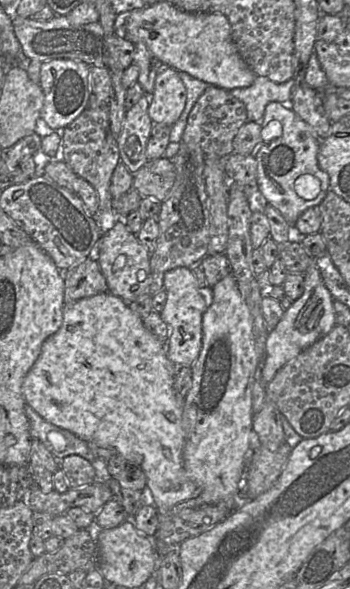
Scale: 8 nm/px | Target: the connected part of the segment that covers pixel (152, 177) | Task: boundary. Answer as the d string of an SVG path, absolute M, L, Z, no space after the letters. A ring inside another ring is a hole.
M161 157L148 160L133 174L132 189L141 196L164 201L171 191L176 178L176 170L171 160Z

